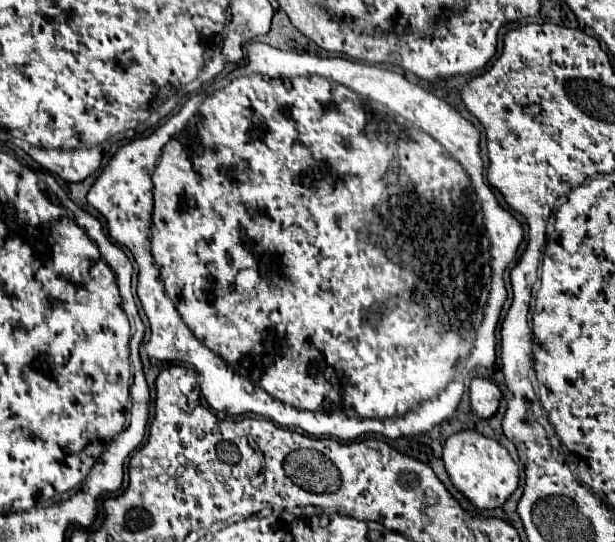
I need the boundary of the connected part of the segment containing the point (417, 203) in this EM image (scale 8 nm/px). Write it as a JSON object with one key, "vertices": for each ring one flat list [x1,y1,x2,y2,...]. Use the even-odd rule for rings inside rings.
{"vertices":[[252,42,252,44,248,44,246,46,246,56,248,56,248,62,244,64,244,66,240,66,240,68,236,68,236,74,240,76,240,78,234,78,232,82,230,82,230,76,228,78,224,78,222,82,216,82,216,84,212,84,212,90,216,90,216,92,212,92,210,96,206,96,204,98,204,102,202,102,202,96,196,96,196,98,190,98,184,106,182,106,182,110,178,112,178,114,174,114,174,116,170,116,160,128,156,128,148,138,138,138,138,140,132,140,132,142,128,142,126,146,122,146,122,148,118,148,118,152,112,156,112,160,104,166,104,170,100,172,100,176,96,178,96,182,92,184,92,188,90,188,90,192,88,192,88,204,90,206,94,206,104,218,106,218,106,224,108,224,108,234,110,234,110,238,112,240,116,240,118,244,122,244,122,246,126,246,130,252,132,252,132,256,134,256,134,260,136,260,136,264,138,264,138,298,140,298,140,302,142,302,142,308,144,308,144,314,148,316,148,322,150,322,150,340,144,344,144,350,146,350,146,354,150,356,150,358,156,358,156,360,160,360,160,362,174,362,174,360,178,360,178,362,188,362,188,364,192,364,194,368,196,368,196,372,198,372,198,384,200,384,200,388,202,388,202,396,206,398,206,402,208,402,208,406,214,410,214,412,220,412,220,414,226,414,226,416,244,416,244,414,258,414,258,416,264,416,264,418,268,418,268,420,272,420,272,422,276,422,278,426,282,426,282,428,300,428,302,432,306,432,306,434,310,434,310,436,330,436,330,438,340,438,340,440,356,440,358,436,362,436,362,434,380,434,380,436,386,436,386,438,390,438,390,440,398,440,398,438,410,438,410,436,418,436,418,434,424,434,424,432,428,432,428,430,432,430,436,424,442,424,446,418,450,418,452,416,452,412,456,410,456,406,458,406,458,402,460,402,460,398,464,393,464,384,462,382,450,382,452,378,454,378,454,372,456,372,456,364,458,364,458,360,462,360,462,358,466,358,468,356,468,352,470,352,470,348,472,348,472,342,474,342,474,348,472,348,472,352,470,352,470,356,468,356,468,360,466,360,466,372,472,372,472,370,476,370,476,368,490,368,492,364,494,364,494,360,496,360,496,328,494,328,494,320,496,320,496,326,498,326,498,318,500,318,500,310,502,310,502,306,504,306,504,302,506,302,506,288,504,288,504,280,502,280,502,274,504,274,504,270,508,268,508,264,510,262,514,262,514,258,516,258,516,250,518,250,518,246,520,246,520,242,522,242,522,228,520,228,520,224,518,224,518,220,510,214,510,212,506,212,504,208,500,208,500,204,498,204,498,200,496,200,496,196,494,196,494,192,492,192,492,188,487,185,487,182,484,181,483,175,483,160,480,158,480,148,478,148,478,130,468,122,468,120,464,120,450,104,446,104,442,98,436,98,434,94,430,94,430,92,426,92,424,88,420,88,420,86,416,86,416,84,412,84,412,82,408,82,402,74,396,74,396,72,392,72,392,70,386,70,386,68,376,68,376,66,368,66,368,64,360,64,360,62,350,62,350,60,344,60,344,58,318,58,318,56,310,56,310,54,294,54,294,52,284,52,284,50,278,50,278,48,272,48,272,46,268,46,268,44,260,44,260,42],[360,96,366,96,366,98,370,98,370,100,374,100,374,102,380,102,380,104,384,104,384,106,388,106,392,112,396,112,396,114,400,114,400,116,404,116,406,120,410,120,410,122,406,122,404,118,400,118,398,116,398,122,396,120,392,120,390,122,390,126,370,126,370,124,374,124,372,120,378,120,378,118,374,118,372,116,372,108,368,108,366,106,366,102,364,102,364,98,360,98],[192,118,192,122,186,126,186,130,182,130,182,132,178,132,176,136,174,136,174,132,176,132,176,128,180,128,180,126,184,126,188,120],[476,196,478,201,482,206,482,214,484,214,484,226,482,226,482,222,480,222,480,212,478,212,478,206,474,204,476,202],[186,200,194,200,196,202,196,208,188,208,186,206],[488,250,490,250,490,254,492,254,492,284,490,284,490,254,488,254]]}

